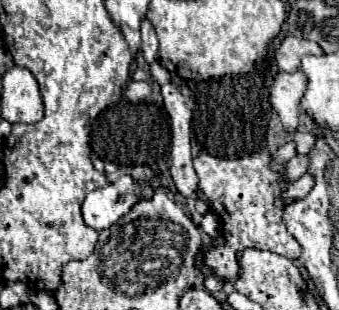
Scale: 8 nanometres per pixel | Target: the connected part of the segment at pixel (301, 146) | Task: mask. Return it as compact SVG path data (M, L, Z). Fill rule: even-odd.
M296 131L294 133L294 143L296 143L296 153L298 155L306 155L312 149L312 145L314 145L314 135Z

